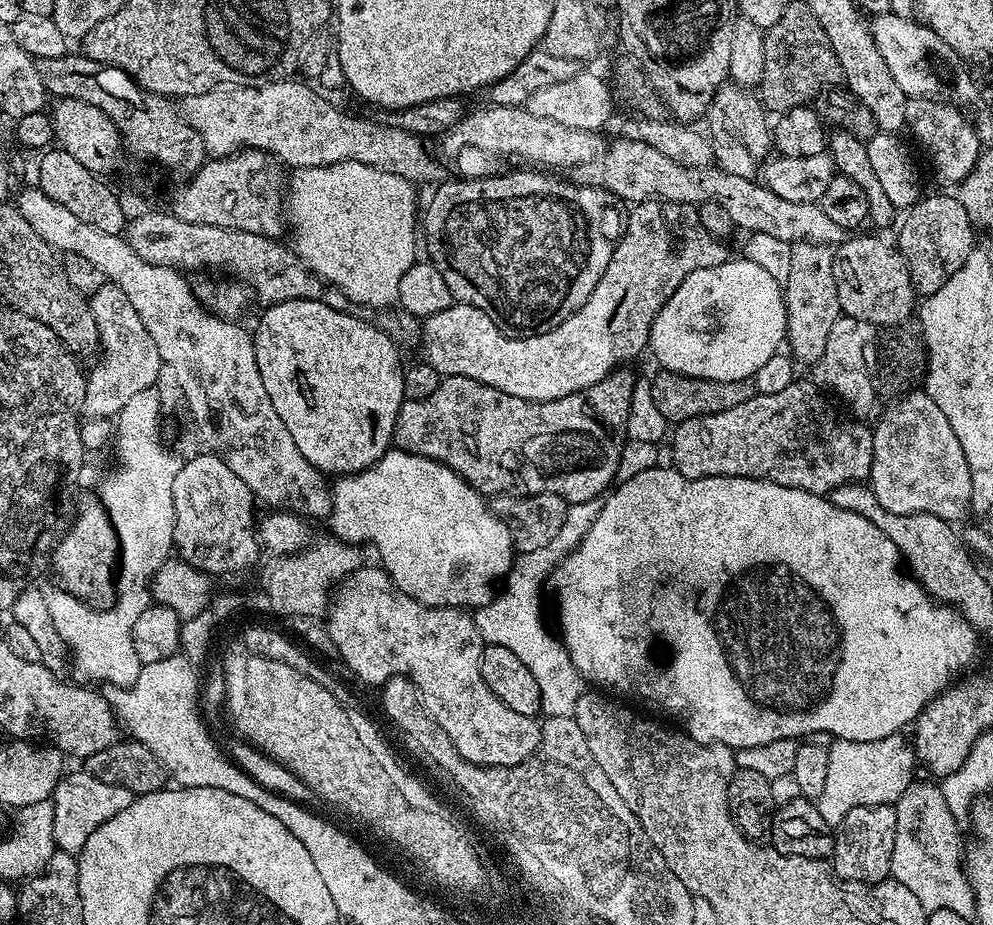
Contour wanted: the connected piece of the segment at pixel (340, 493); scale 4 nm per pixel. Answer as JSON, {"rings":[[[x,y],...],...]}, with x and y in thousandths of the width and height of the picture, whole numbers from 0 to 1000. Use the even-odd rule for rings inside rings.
{"rings":[[[392,486],[388,489],[387,494],[380,502],[373,504],[369,509],[358,510],[355,515],[341,516],[333,524],[332,531],[334,533],[334,552],[332,555],[332,563],[334,562],[333,578],[339,584],[346,585],[347,588],[358,588],[360,590],[367,590],[367,587],[372,584],[379,591],[380,599],[383,600],[384,606],[382,605],[382,609],[387,617],[390,618],[391,624],[399,630],[401,638],[413,642],[413,646],[417,646],[429,655],[434,657],[462,657],[464,659],[484,657],[486,653],[493,652],[502,629],[507,628],[511,624],[512,617],[516,614],[518,594],[516,590],[516,578],[512,576],[512,569],[507,566],[495,555],[488,537],[478,532],[463,514],[457,508],[450,506],[447,502],[437,499],[433,495],[418,493],[412,489],[404,489],[402,486]]]}

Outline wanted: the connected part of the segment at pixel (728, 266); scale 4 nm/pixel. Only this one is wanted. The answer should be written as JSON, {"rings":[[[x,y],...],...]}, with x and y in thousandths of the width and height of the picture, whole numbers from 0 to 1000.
{"rings":[[[734,279],[723,288],[699,292],[699,296],[692,298],[687,309],[683,309],[683,314],[675,318],[675,322],[659,344],[653,376],[661,384],[668,401],[735,413],[760,408],[763,399],[776,385],[787,379],[793,362],[794,341],[788,307],[780,304],[760,283],[748,279]]]}

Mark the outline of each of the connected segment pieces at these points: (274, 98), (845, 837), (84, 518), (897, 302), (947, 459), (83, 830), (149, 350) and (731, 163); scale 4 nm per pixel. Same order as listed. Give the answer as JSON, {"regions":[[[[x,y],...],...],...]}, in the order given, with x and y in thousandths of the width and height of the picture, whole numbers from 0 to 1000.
{"regions":[[[[299,84],[272,89],[268,93],[221,91],[203,102],[186,104],[183,124],[205,155],[210,170],[233,169],[248,160],[271,164],[291,183],[319,182],[340,175],[365,175],[414,195],[416,200],[446,196],[447,182],[431,165],[424,148],[390,132],[365,130],[337,117],[310,91]]],[[[897,869],[864,871],[848,884],[841,896],[842,914],[836,926],[836,937],[845,950],[865,956],[884,956],[895,950],[897,921],[900,919],[902,875]]],[[[95,536],[80,542],[69,575],[50,599],[50,612],[60,625],[61,635],[91,655],[112,656],[117,641],[116,628],[112,628],[114,611],[118,611],[120,603],[120,584],[104,545]]],[[[858,253],[851,257],[847,264],[841,265],[840,268],[840,305],[844,305],[844,326],[846,331],[846,336],[849,341],[860,343],[864,346],[872,347],[884,355],[895,355],[903,354],[909,351],[913,346],[911,346],[918,337],[921,336],[924,326],[924,317],[922,310],[918,307],[918,302],[916,301],[916,292],[912,288],[910,282],[910,276],[906,274],[905,267],[893,264],[890,259],[885,259],[882,255],[866,255],[870,253]]],[[[930,422],[911,424],[909,428],[899,431],[897,436],[898,438],[896,438],[890,446],[887,448],[886,445],[885,449],[881,451],[881,454],[883,453],[882,458],[879,457],[877,459],[880,491],[878,492],[876,526],[882,539],[882,545],[888,547],[888,551],[892,551],[898,556],[939,556],[941,560],[949,560],[956,564],[964,564],[963,562],[969,561],[971,557],[976,557],[979,548],[977,504],[973,499],[973,491],[969,491],[969,478],[965,478],[965,469],[961,469],[961,465],[957,462],[957,456],[953,452],[953,448],[949,448],[949,443],[945,443],[945,438],[941,435],[941,430],[937,430],[934,424]]],[[[78,832],[70,834],[60,840],[56,853],[52,856],[52,875],[54,876],[54,910],[57,918],[62,921],[79,923],[83,915],[87,915],[87,906],[95,902],[103,889],[115,884],[135,864],[133,856],[127,854],[127,850],[111,850],[111,845],[102,845],[99,841],[92,839],[90,835]]],[[[106,305],[91,321],[95,348],[99,352],[101,366],[101,395],[87,406],[87,430],[84,449],[95,452],[116,452],[121,449],[123,439],[131,435],[132,428],[142,422],[154,418],[163,403],[163,390],[159,383],[159,374],[155,374],[155,365],[143,352],[143,344],[131,331],[127,318],[119,314],[119,309]]],[[[736,89],[726,91],[711,122],[711,143],[721,168],[720,176],[727,184],[743,188],[747,192],[764,191],[779,160],[777,138],[773,129],[774,122],[760,98],[746,95],[745,92]]]]}

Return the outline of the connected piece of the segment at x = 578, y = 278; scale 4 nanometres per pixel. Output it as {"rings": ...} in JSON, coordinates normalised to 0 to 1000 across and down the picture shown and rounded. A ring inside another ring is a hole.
{"rings":[[[532,184],[536,186],[512,186],[509,190],[487,190],[484,195],[455,195],[444,198],[438,204],[431,226],[425,229],[425,258],[431,267],[433,284],[445,292],[445,301],[449,301],[449,309],[453,309],[456,325],[472,329],[489,339],[493,339],[493,348],[497,348],[507,359],[513,361],[531,361],[541,363],[544,359],[552,359],[558,352],[570,348],[574,339],[578,339],[598,318],[598,309],[610,296],[610,288],[614,288],[614,279],[620,269],[620,263],[628,253],[630,229],[623,212],[612,208],[609,203],[589,201],[583,197],[575,199],[572,195],[563,195],[560,188],[548,184]]]}

